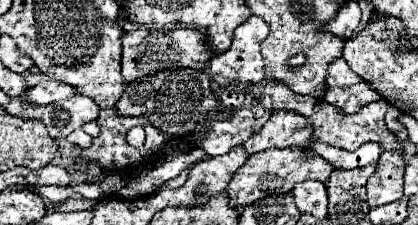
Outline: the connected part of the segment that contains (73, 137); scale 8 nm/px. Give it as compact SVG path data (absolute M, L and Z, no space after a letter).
M78 129L78 131L72 131L72 133L68 135L68 141L70 141L70 143L76 143L76 145L80 145L80 147L90 147L92 137L90 137L88 133L84 133L82 129Z

